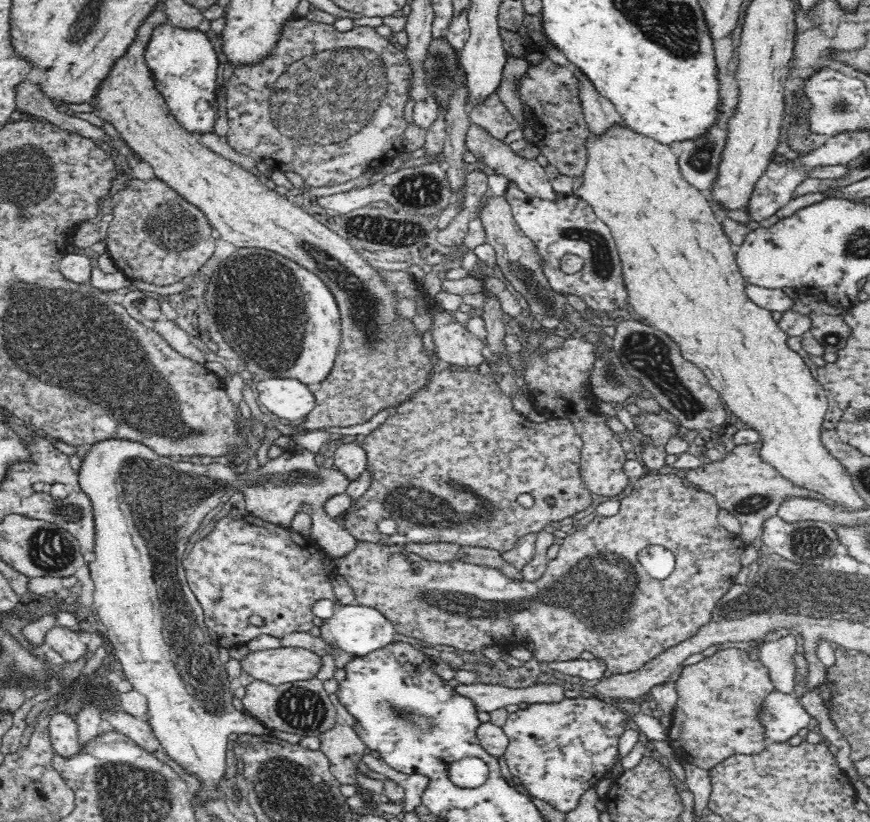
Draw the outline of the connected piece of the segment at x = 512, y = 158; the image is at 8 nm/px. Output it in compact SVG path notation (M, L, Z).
M472 124L468 128L465 145L476 156L477 160L482 160L482 162L486 163L486 166L494 169L497 175L505 176L509 181L517 184L522 192L531 194L532 196L538 196L538 198L546 198L546 200L556 200L556 191L552 187L552 181L544 173L544 167L534 159L528 160L520 157L510 149L510 145L506 145L503 140L494 138L481 126Z

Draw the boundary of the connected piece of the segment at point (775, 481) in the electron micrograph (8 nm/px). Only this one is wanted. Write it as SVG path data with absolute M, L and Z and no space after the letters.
M762 441L750 445L736 445L733 451L725 455L721 461L708 462L696 469L680 473L687 484L702 492L710 493L716 499L719 508L725 508L732 516L738 518L741 524L739 536L746 545L751 545L754 538L761 536L763 522L777 514L780 504L786 498L796 498L796 496L811 498L820 500L831 508L839 508L839 506L834 506L834 501L822 497L820 493L792 484L774 466L762 459L760 448L762 448Z

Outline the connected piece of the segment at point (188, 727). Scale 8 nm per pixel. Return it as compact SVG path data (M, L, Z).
M111 438L106 441L95 442L89 446L88 450L84 450L81 453L81 466L79 472L80 489L88 495L93 506L93 519L95 524L95 545L93 552L95 559L89 562L89 569L94 582L94 593L93 593L93 608L102 621L102 624L106 626L107 633L106 638L112 643L114 653L118 656L123 672L129 683L134 687L134 691L144 694L147 699L148 713L150 713L149 726L152 728L154 735L160 741L162 749L166 751L166 754L170 756L174 762L178 763L184 770L187 770L190 774L194 775L194 778L198 779L200 786L197 790L197 800L199 802L208 802L208 800L216 800L221 798L222 792L218 791L218 784L222 780L224 772L226 772L226 750L227 740L230 734L244 735L272 735L273 730L268 729L264 724L260 723L256 718L245 712L239 712L233 706L234 694L230 691L231 684L226 682L227 672L225 664L221 663L222 660L218 657L219 646L214 644L212 637L209 633L209 628L205 624L205 615L201 604L197 601L197 598L190 588L190 585L185 576L185 568L183 566L184 550L186 550L186 544L188 544L189 538L192 534L198 532L201 520L212 510L216 508L218 503L226 499L226 497L233 493L237 494L241 492L244 496L247 510L264 519L266 522L271 522L275 525L290 528L291 520L295 514L298 514L298 507L303 503L310 504L310 519L312 519L312 526L310 528L309 538L315 541L320 547L322 547L326 554L333 557L343 557L347 552L350 552L358 542L357 538L348 536L347 531L344 527L338 525L336 521L324 511L324 504L326 500L330 500L332 496L336 494L344 494L349 486L349 479L340 472L340 469L333 470L324 467L320 467L318 462L315 460L314 453L302 448L298 443L289 446L285 449L284 453L277 458L271 459L266 464L258 467L255 474L247 474L243 469L233 469L227 465L220 463L194 464L192 462L178 461L174 462L172 458L166 456L158 456L149 446L144 443L134 442L128 439L116 439Z

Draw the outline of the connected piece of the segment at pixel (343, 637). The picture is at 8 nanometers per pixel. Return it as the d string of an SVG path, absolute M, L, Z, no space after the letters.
M340 606L326 621L337 646L351 656L368 654L397 639L393 624L369 606Z

